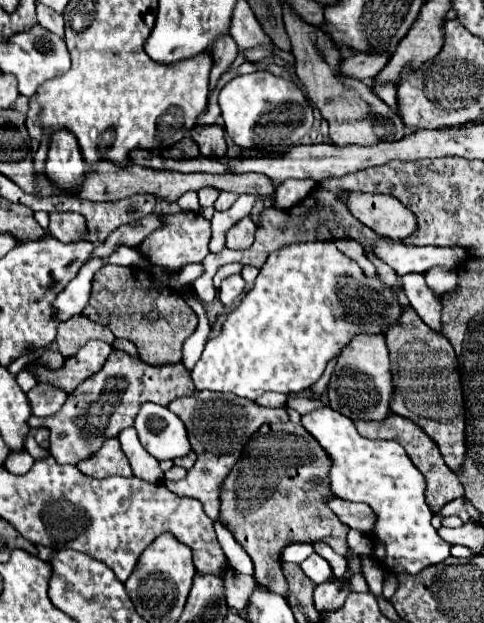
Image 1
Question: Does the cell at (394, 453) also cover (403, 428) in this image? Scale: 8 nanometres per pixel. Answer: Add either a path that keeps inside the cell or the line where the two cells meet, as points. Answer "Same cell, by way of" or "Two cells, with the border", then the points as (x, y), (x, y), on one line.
Two cells, with the border (360, 433), (364, 438), (395, 440), (401, 443), (406, 454), (408, 454), (414, 466), (420, 470), (425, 479)

